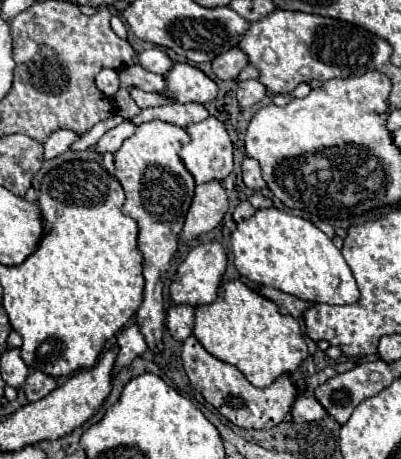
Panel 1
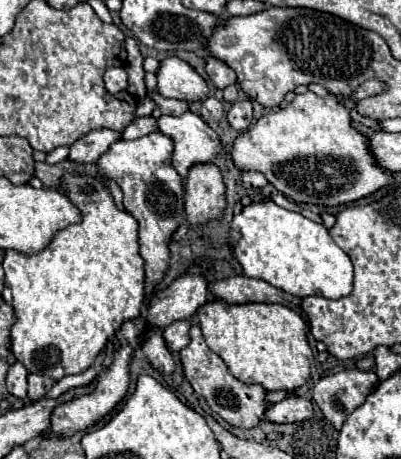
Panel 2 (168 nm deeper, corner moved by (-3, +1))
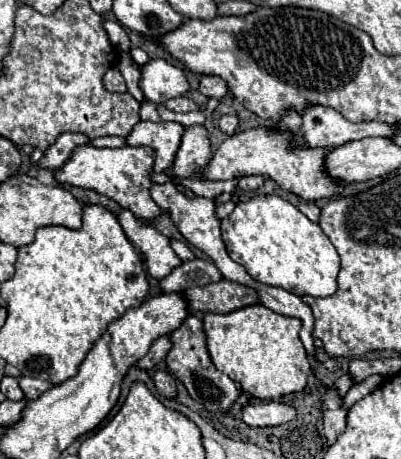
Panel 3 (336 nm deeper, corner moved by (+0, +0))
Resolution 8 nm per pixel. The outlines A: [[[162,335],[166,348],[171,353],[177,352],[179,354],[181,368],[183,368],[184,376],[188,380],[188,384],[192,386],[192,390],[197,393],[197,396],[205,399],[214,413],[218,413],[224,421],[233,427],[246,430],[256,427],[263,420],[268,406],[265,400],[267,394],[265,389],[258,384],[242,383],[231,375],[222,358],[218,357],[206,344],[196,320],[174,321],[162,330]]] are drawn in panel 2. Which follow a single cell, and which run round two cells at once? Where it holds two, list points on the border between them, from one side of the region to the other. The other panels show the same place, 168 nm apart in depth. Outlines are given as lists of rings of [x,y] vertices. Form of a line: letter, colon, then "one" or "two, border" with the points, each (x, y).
A: two, border (192, 320), (188, 331), (189, 341), (177, 352)

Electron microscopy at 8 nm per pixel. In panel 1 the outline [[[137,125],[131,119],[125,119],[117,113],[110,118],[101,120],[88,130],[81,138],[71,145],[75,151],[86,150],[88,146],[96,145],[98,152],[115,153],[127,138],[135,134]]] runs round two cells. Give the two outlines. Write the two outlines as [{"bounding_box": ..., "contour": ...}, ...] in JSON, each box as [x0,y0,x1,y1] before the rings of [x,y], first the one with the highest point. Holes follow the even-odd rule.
[{"bounding_box":[71,113,124,151],"contour":[[[114,113],[114,115],[106,120],[97,122],[91,130],[85,132],[77,142],[74,142],[71,145],[71,149],[75,151],[82,151],[86,150],[88,146],[96,145],[104,136],[105,132],[111,130],[111,128],[115,128],[115,126],[118,126],[121,122],[124,122],[124,117],[117,113]]]},{"bounding_box":[97,119,137,154],"contour":[[[125,119],[115,128],[105,132],[104,136],[97,142],[97,150],[101,154],[104,152],[115,153],[127,138],[135,134],[137,125],[131,119]]]}]

